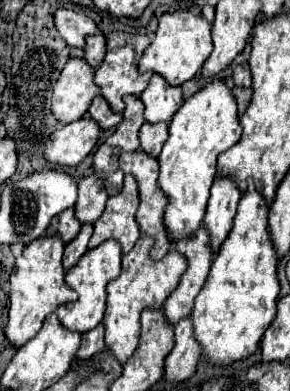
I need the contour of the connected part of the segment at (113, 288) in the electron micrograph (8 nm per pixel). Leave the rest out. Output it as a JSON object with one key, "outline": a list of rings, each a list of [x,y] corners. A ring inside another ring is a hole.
{"outline":[[[141,235],[135,243],[135,247],[131,249],[131,253],[123,255],[123,267],[121,267],[121,275],[113,281],[109,281],[107,285],[107,311],[105,311],[105,345],[113,351],[113,355],[125,363],[137,343],[139,343],[139,331],[141,331],[141,323],[139,323],[139,315],[143,313],[143,309],[147,307],[163,307],[165,299],[171,295],[171,291],[179,285],[179,279],[183,275],[183,271],[187,269],[187,263],[183,263],[183,255],[179,255],[179,251],[171,249],[161,261],[151,259],[151,239],[147,239],[147,235]]]}

